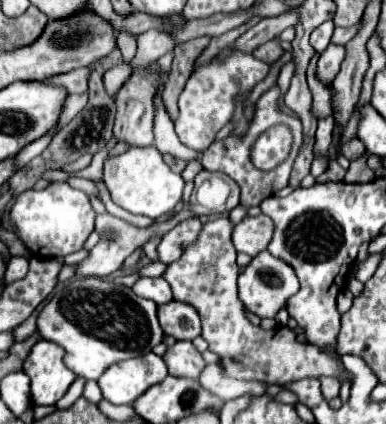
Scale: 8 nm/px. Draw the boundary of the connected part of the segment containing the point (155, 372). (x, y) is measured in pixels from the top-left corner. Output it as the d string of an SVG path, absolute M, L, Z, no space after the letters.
M154 352L138 358L122 360L106 368L98 378L98 386L104 398L112 404L132 404L150 386L162 382L168 376L166 364Z

